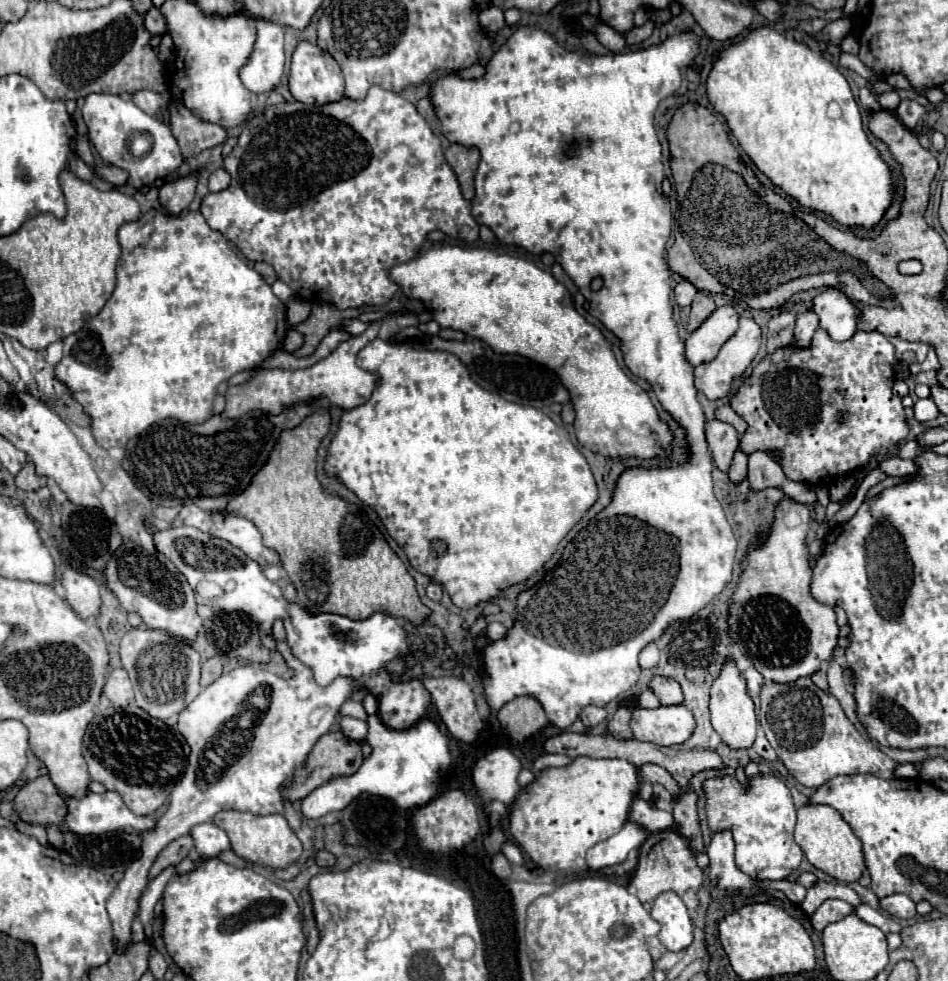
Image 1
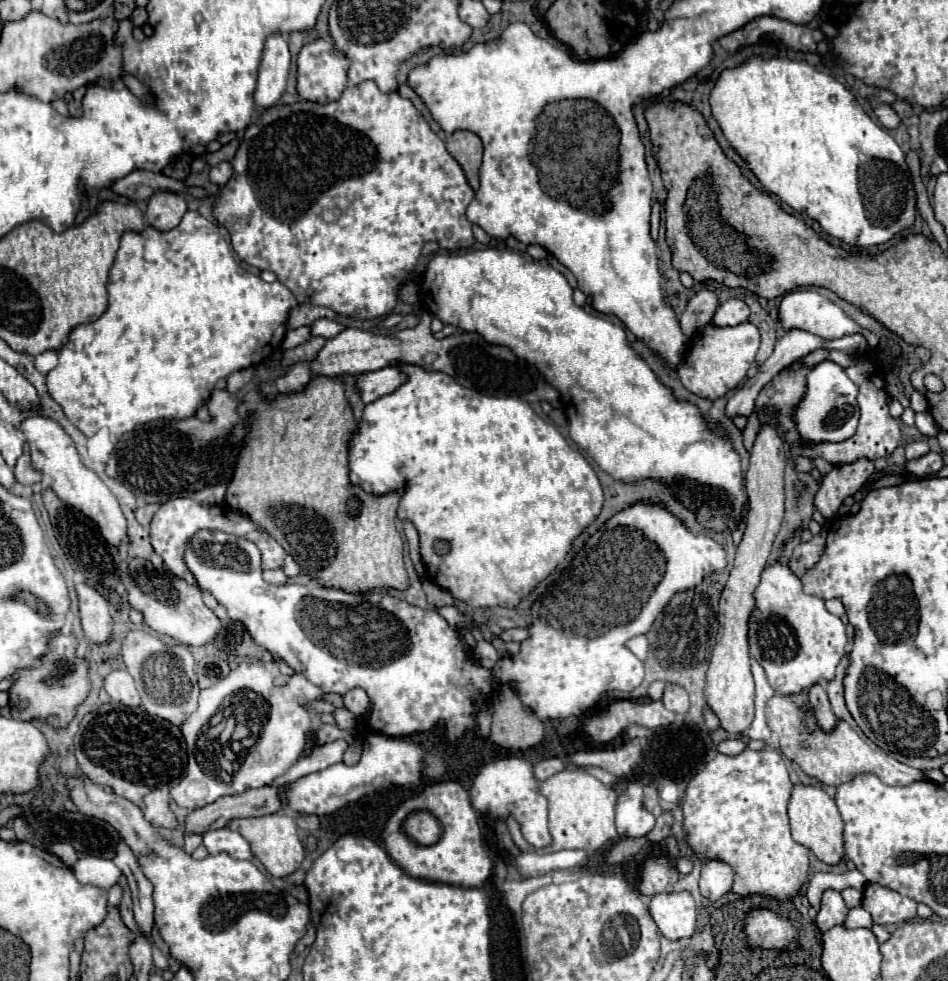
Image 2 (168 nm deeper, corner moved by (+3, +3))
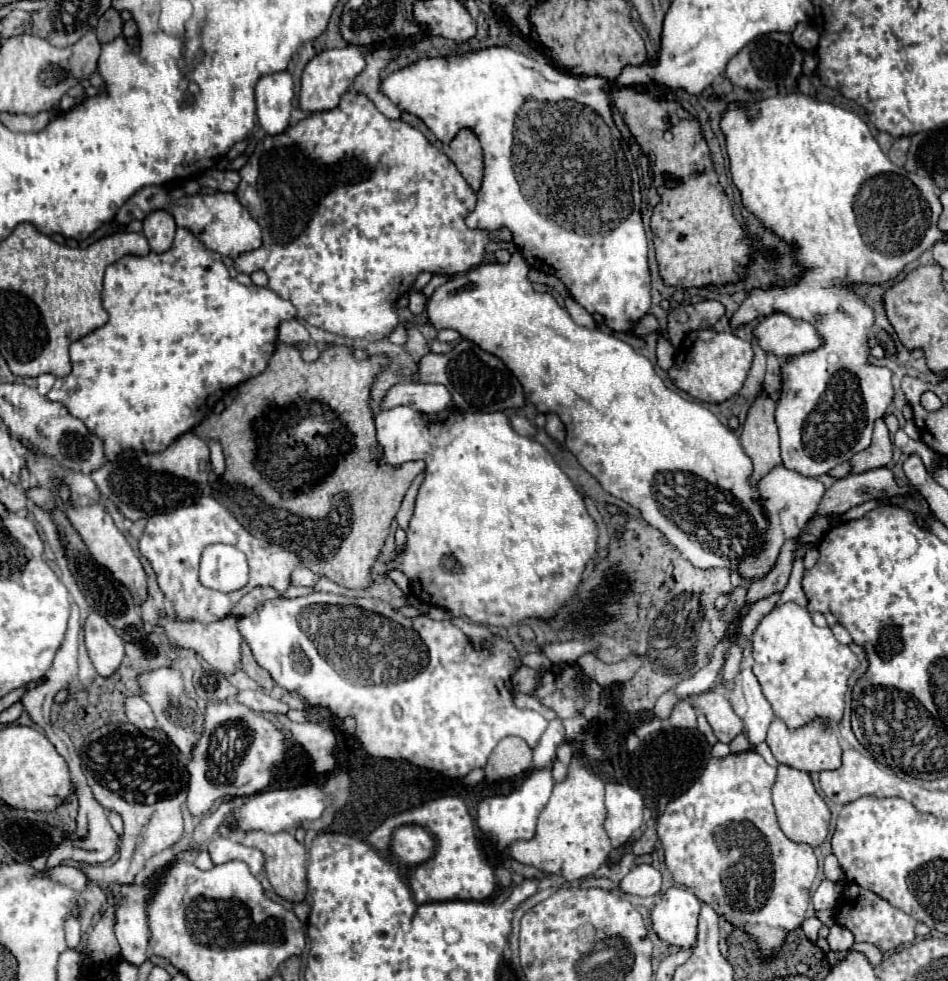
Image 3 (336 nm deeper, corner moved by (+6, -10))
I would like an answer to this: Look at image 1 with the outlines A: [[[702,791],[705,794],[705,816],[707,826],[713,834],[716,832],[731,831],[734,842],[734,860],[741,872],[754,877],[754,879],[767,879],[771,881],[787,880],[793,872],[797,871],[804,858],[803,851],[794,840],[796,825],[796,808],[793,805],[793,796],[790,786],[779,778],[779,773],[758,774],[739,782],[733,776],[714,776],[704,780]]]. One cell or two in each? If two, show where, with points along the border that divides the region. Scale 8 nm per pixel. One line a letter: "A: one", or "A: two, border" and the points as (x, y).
A: one

